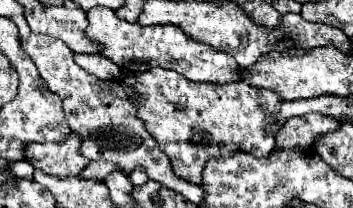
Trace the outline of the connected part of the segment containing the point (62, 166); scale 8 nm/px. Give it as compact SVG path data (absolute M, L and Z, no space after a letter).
M72 134L64 144L28 144L24 148L24 160L28 160L36 170L44 170L52 176L78 176L90 160L80 152L80 140Z

